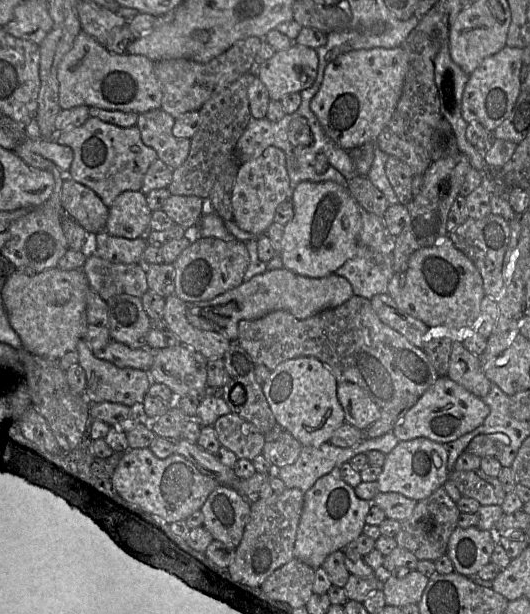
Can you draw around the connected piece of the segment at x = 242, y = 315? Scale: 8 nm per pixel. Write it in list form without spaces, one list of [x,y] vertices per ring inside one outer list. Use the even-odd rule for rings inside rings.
[[[284,268],[265,271],[215,298],[186,303],[186,318],[195,328],[217,332],[230,342],[238,338],[240,321],[256,320],[274,311],[287,311],[299,320],[308,319],[325,310],[334,309],[354,296],[349,281],[335,274],[307,278]]]

